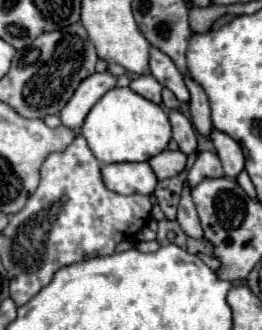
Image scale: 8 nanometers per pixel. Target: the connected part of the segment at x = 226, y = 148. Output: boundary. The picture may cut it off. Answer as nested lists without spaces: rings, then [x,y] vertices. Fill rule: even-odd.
[[[211,129],[209,135],[210,141],[213,143],[221,163],[223,163],[225,175],[233,179],[243,169],[243,163],[245,163],[241,146],[219,129]]]

